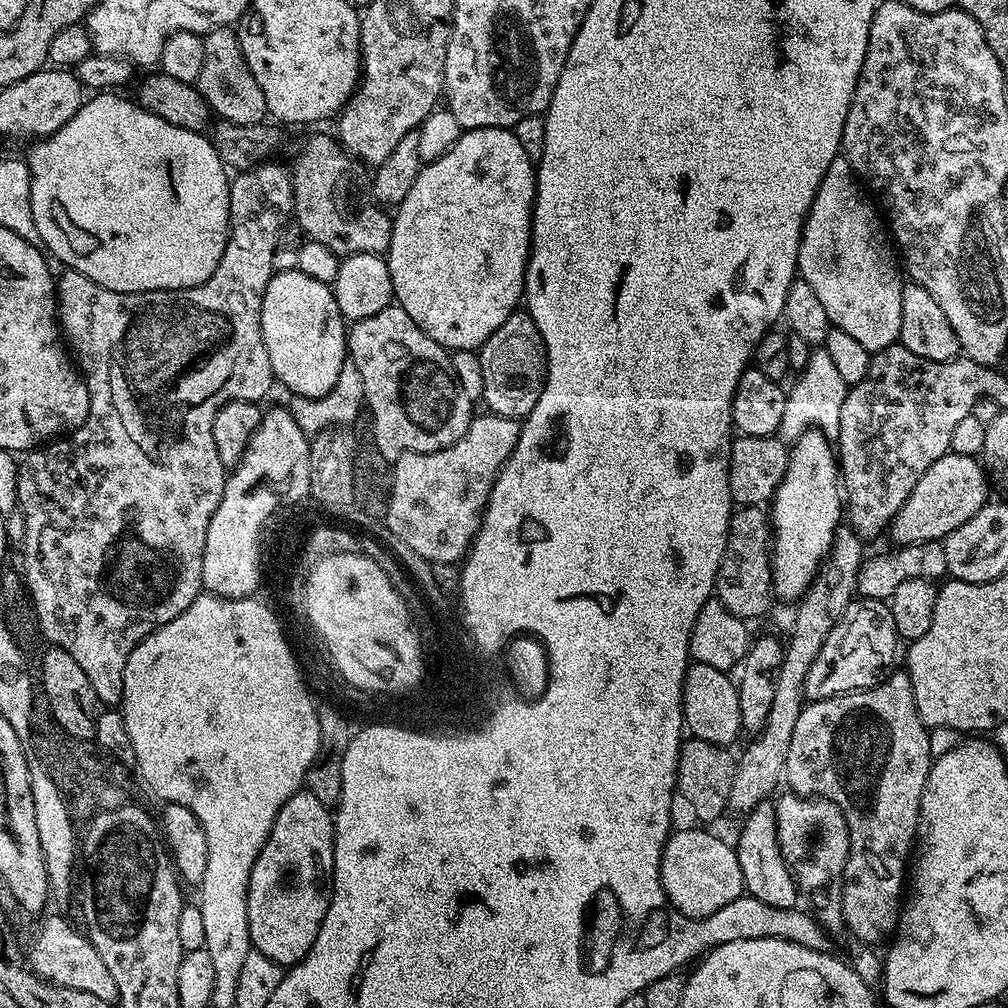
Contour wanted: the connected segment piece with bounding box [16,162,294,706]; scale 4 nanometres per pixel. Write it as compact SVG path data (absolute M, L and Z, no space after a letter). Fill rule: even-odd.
M265 162L257 164L255 168L245 168L231 177L228 186L230 210L226 250L222 250L222 258L214 274L210 274L206 282L193 288L179 288L173 292L119 292L106 290L106 286L98 286L98 282L86 278L86 274L71 270L59 273L56 280L58 323L67 347L71 351L72 348L76 351L75 363L88 386L88 421L67 438L60 438L47 446L31 449L19 461L16 470L18 512L24 518L22 579L38 614L41 637L51 647L66 650L66 654L70 654L70 658L74 658L74 662L82 666L86 678L90 678L90 686L94 686L97 701L104 706L116 706L123 701L126 662L134 646L138 646L138 642L145 640L154 630L166 626L166 622L178 618L178 614L186 611L197 596L201 595L202 554L206 550L206 530L222 502L226 479L226 469L222 458L218 458L212 433L218 410L232 400L263 401L263 396L271 390L272 384L274 385L270 354L266 354L266 342L262 338L260 325L262 298L266 294L266 286L274 271L272 263L278 234L289 223L294 209L291 171L285 165L283 168L280 164L272 163Z

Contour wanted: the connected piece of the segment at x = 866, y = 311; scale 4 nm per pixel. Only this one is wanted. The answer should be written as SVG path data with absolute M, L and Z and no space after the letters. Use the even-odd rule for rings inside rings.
M843 154L837 156L834 162L830 162L830 170L826 170L814 194L814 202L804 220L804 228L800 231L796 266L799 279L806 281L810 290L814 290L814 294L818 294L819 300L822 301L829 325L838 330L846 330L846 334L851 334L857 342L866 346L869 354L875 354L899 341L904 284L902 279L900 280L898 256L894 251L889 229L877 205L872 205L860 193L860 188L862 189L861 181Z

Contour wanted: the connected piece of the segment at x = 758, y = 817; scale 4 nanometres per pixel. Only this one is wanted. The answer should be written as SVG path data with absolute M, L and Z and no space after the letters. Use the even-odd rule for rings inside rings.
M765 802L757 806L753 812L743 817L744 825L740 828L740 837L734 840L738 866L742 866L742 878L747 895L758 898L766 906L778 908L797 907L798 889L796 878L788 869L784 855L780 853L778 830L776 829L776 809Z

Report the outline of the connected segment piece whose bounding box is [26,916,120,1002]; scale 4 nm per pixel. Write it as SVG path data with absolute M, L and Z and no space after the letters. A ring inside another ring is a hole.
M58 916L48 917L37 930L26 958L29 967L42 980L53 983L57 987L84 990L97 998L111 1002L119 1001L118 986L106 970L106 962L94 950L87 935L78 934L64 919Z

